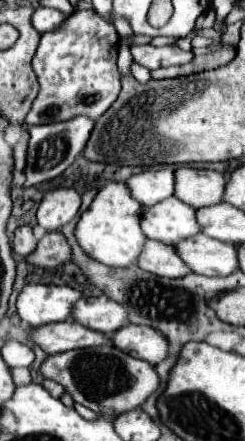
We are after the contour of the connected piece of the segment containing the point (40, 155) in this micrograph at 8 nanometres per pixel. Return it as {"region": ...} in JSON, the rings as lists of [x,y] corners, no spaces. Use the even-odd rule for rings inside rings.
{"region":[[[73,118],[65,124],[43,124],[29,128],[29,146],[27,146],[27,164],[25,164],[25,182],[23,188],[31,188],[43,180],[53,180],[65,168],[73,164],[77,154],[85,148],[89,134],[93,130],[93,120],[89,118]]]}

